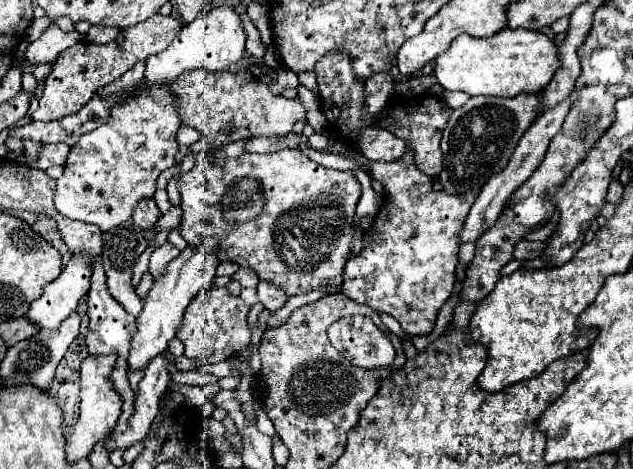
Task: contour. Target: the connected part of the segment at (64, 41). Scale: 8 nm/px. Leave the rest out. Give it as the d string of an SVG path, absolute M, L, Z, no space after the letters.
M50 25L40 39L32 41L28 51L26 51L26 59L32 61L34 65L46 63L46 61L56 61L56 57L66 51L68 47L84 41L86 37L72 31L72 33L64 33L58 25Z

